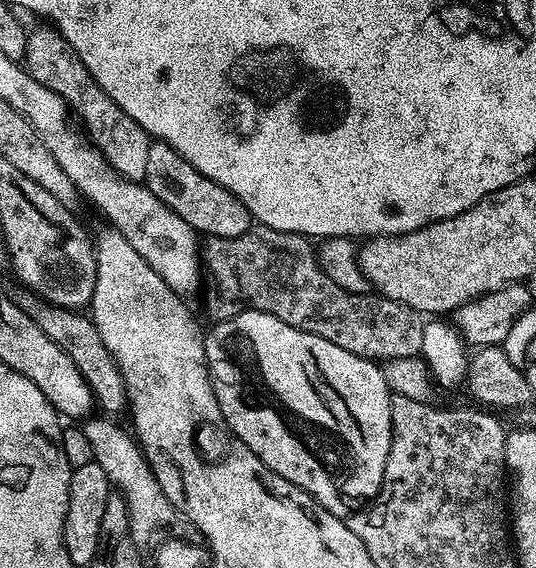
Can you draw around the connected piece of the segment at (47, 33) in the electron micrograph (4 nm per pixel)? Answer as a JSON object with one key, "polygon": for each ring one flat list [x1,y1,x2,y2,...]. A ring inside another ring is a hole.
{"polygon":[[38,25,27,37,24,66,40,85,52,89,71,112,80,120,85,134,91,143,98,148,99,153,110,163,110,168,120,173,125,179,142,181,146,178,148,169,148,149,152,142,149,135,124,109,117,107,96,85,96,81,88,73,84,61,68,45,68,41,57,29,50,25]]}

